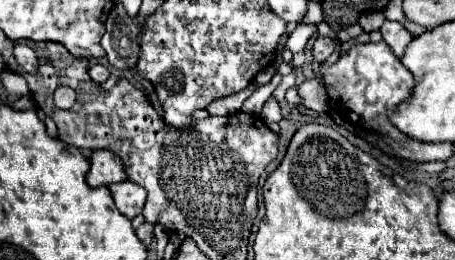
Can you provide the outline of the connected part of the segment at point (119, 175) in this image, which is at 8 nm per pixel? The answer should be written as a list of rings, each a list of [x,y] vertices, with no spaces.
[[[95,150],[91,156],[91,170],[87,174],[87,184],[89,186],[109,186],[115,182],[123,182],[125,170],[113,152],[107,150]]]

